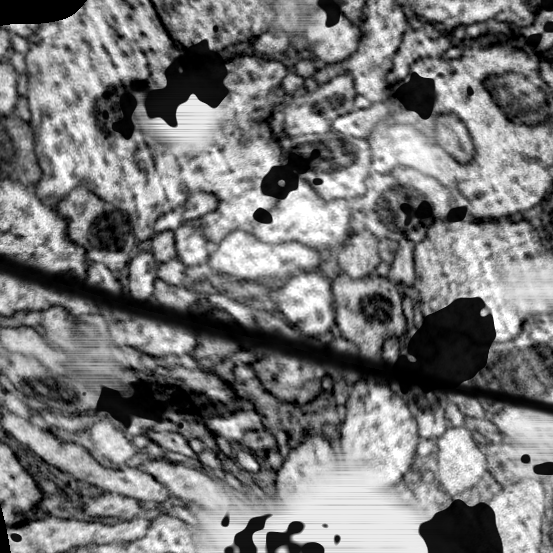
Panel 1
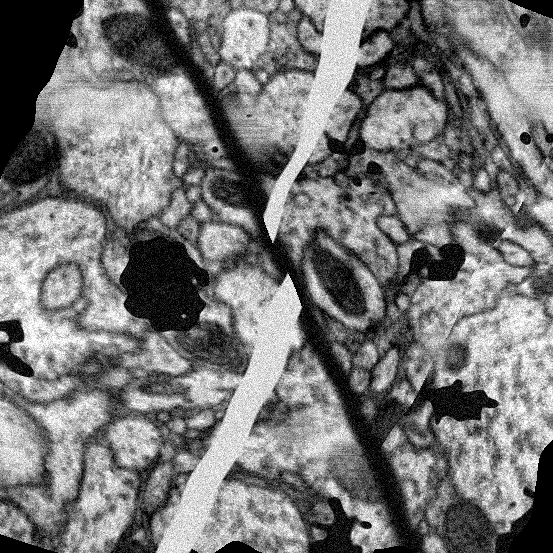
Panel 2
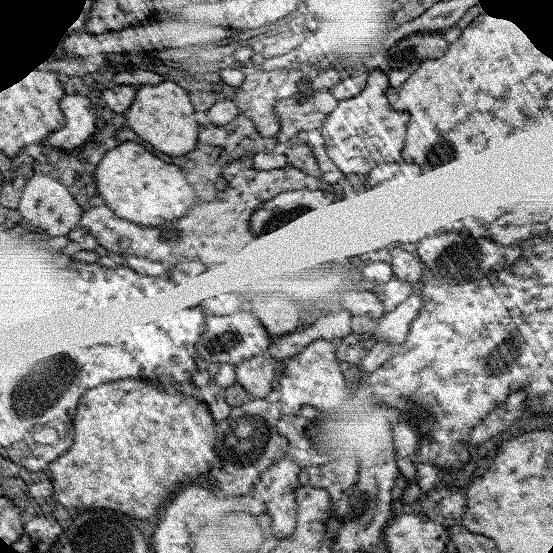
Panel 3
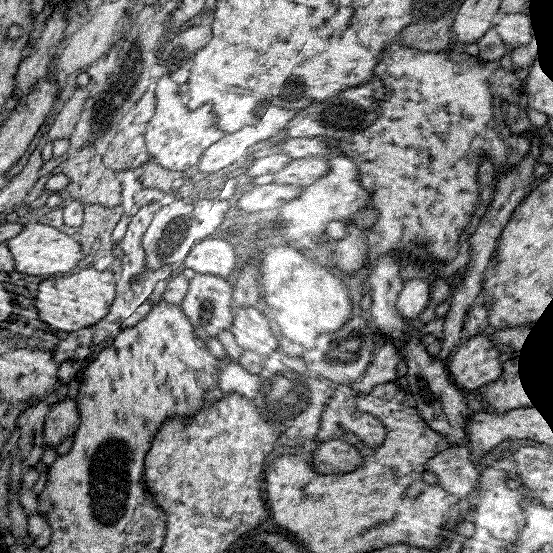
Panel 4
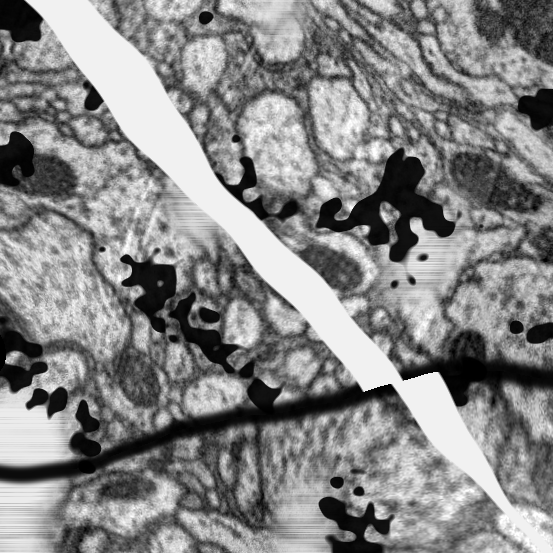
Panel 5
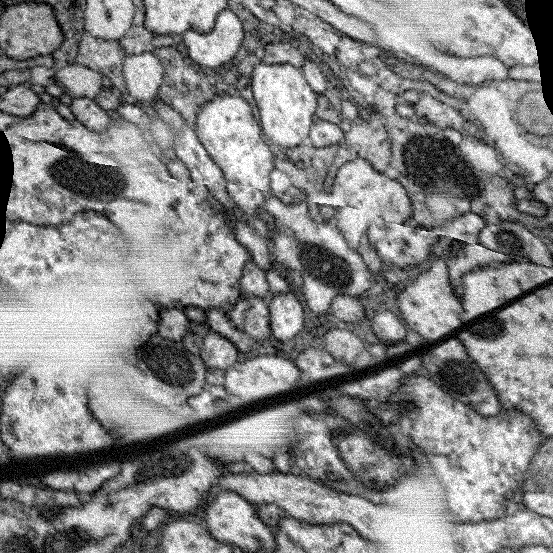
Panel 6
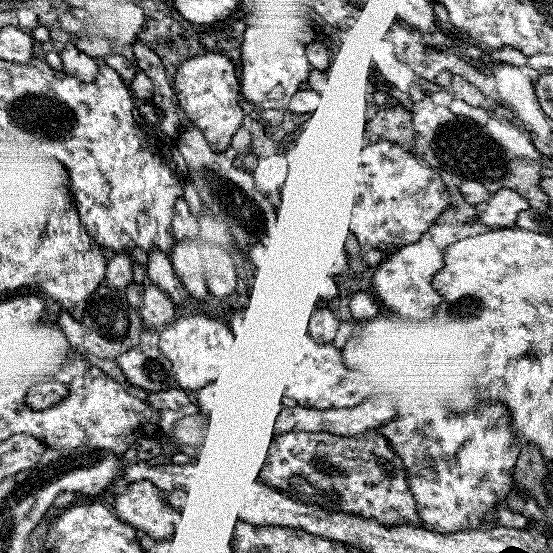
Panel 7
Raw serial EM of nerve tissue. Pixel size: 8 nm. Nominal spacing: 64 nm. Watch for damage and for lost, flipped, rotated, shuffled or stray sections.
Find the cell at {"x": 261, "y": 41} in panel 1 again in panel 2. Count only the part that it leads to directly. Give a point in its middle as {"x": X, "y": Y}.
{"x": 186, "y": 463}

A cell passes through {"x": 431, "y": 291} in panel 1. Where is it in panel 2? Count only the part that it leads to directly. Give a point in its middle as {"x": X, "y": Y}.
{"x": 114, "y": 145}

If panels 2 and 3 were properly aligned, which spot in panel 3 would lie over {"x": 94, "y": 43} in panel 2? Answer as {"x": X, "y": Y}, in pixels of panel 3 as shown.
{"x": 24, "y": 437}

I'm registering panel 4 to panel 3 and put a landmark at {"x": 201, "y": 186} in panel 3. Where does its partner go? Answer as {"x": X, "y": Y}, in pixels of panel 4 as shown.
{"x": 104, "y": 265}

